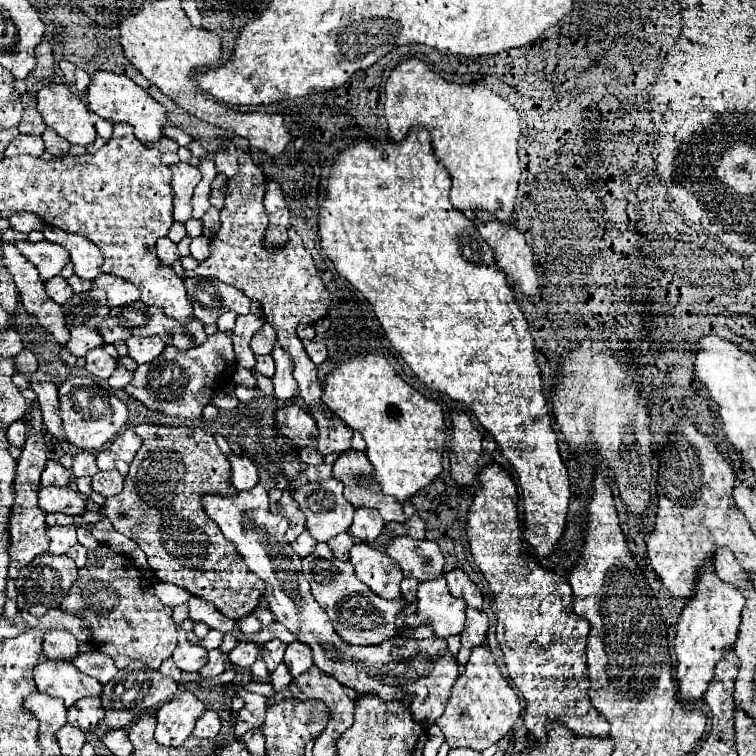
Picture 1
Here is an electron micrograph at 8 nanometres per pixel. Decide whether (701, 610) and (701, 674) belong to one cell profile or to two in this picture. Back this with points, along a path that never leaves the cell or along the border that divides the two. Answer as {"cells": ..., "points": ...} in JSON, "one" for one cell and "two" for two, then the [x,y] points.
{"cells":"one","points":[[700,642]]}

